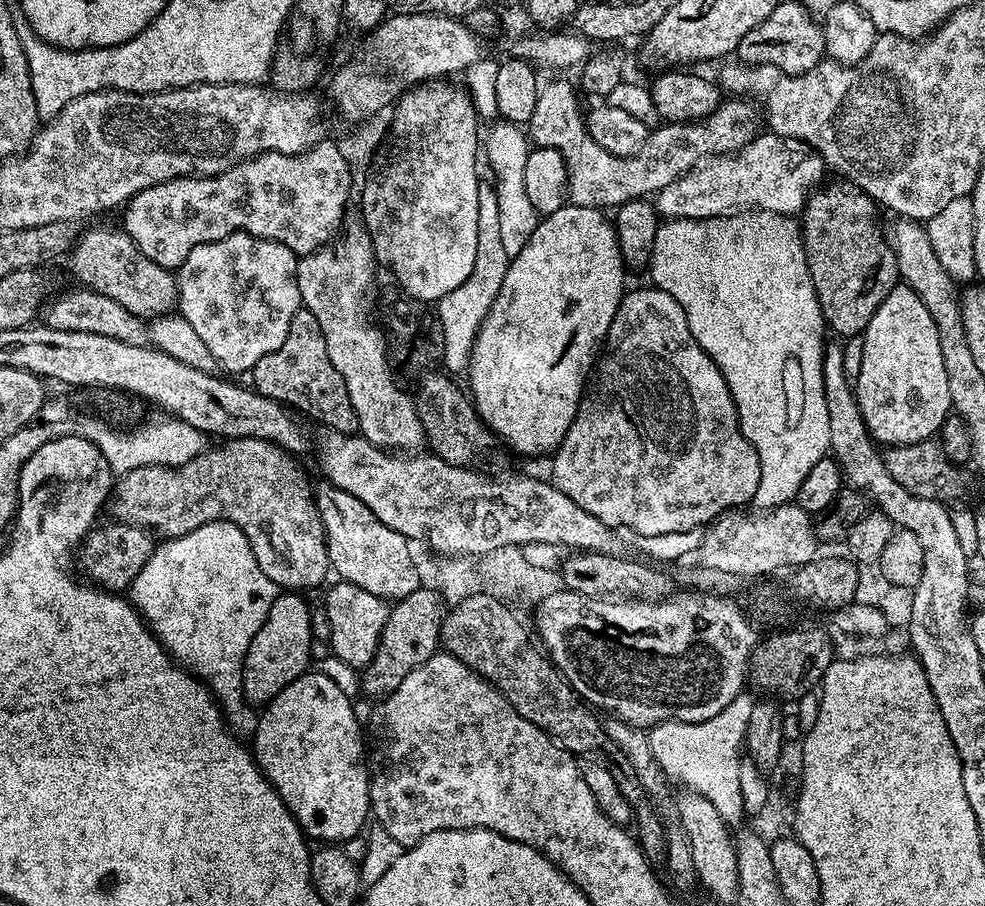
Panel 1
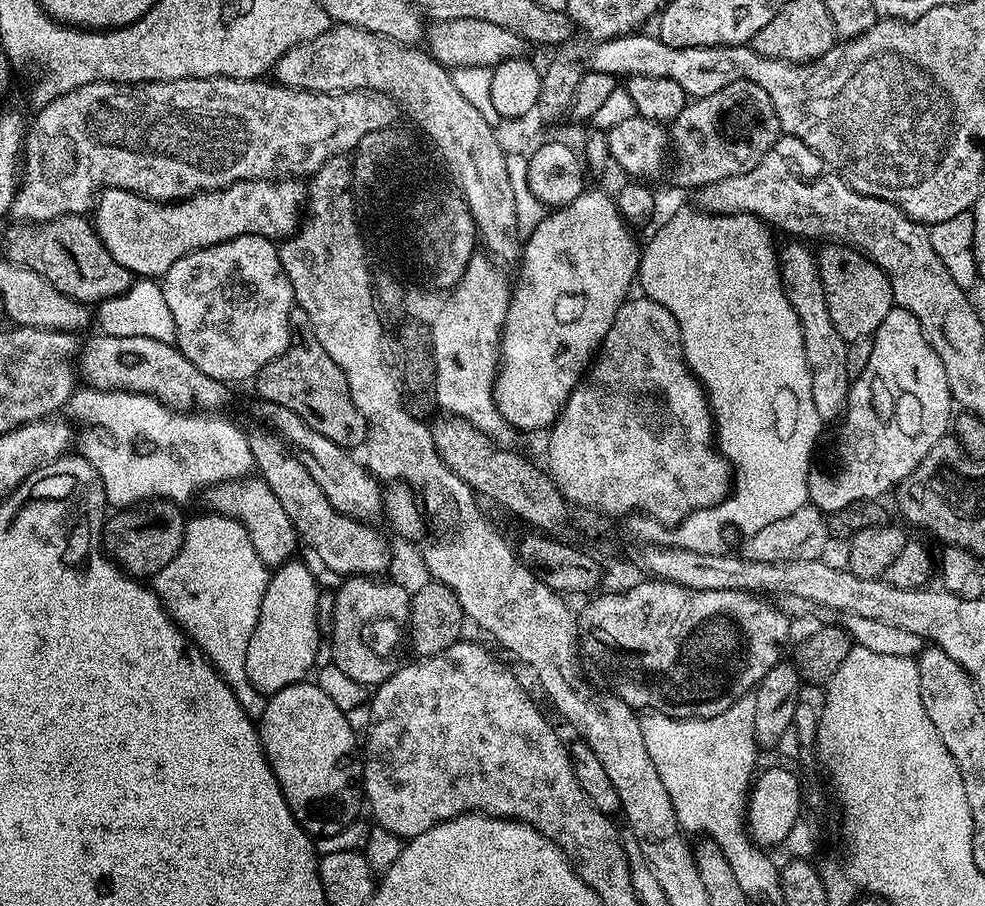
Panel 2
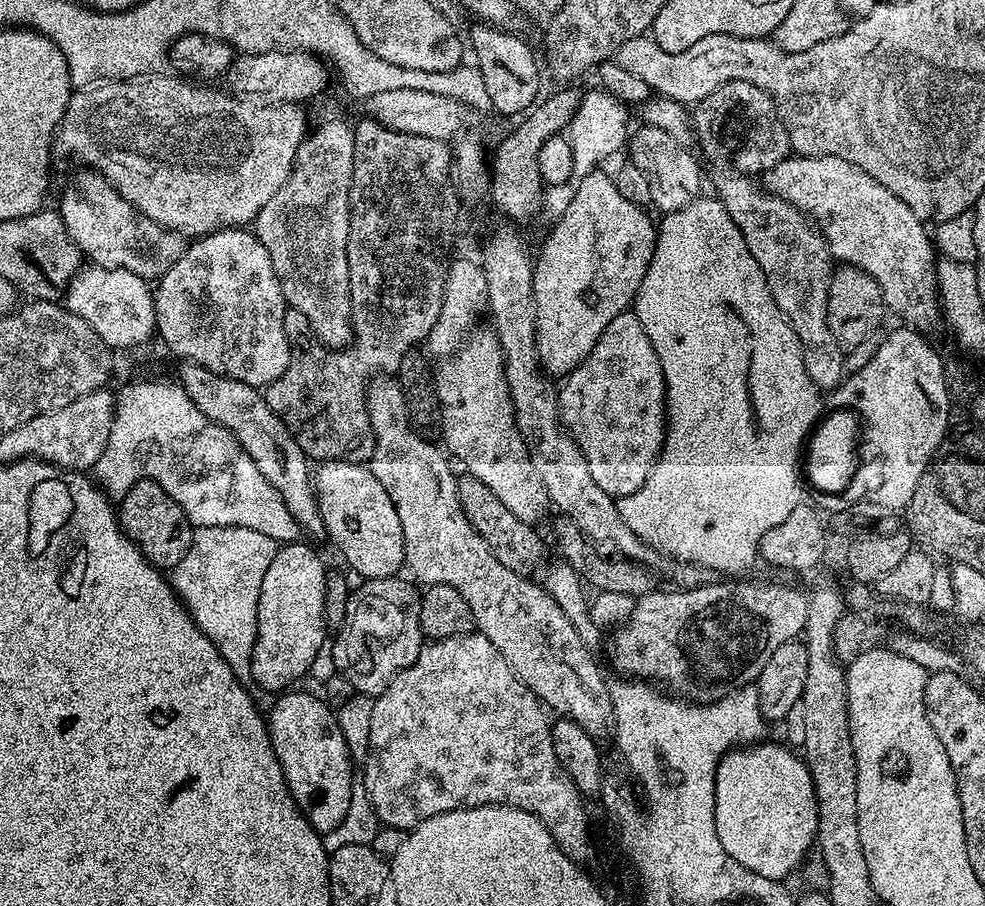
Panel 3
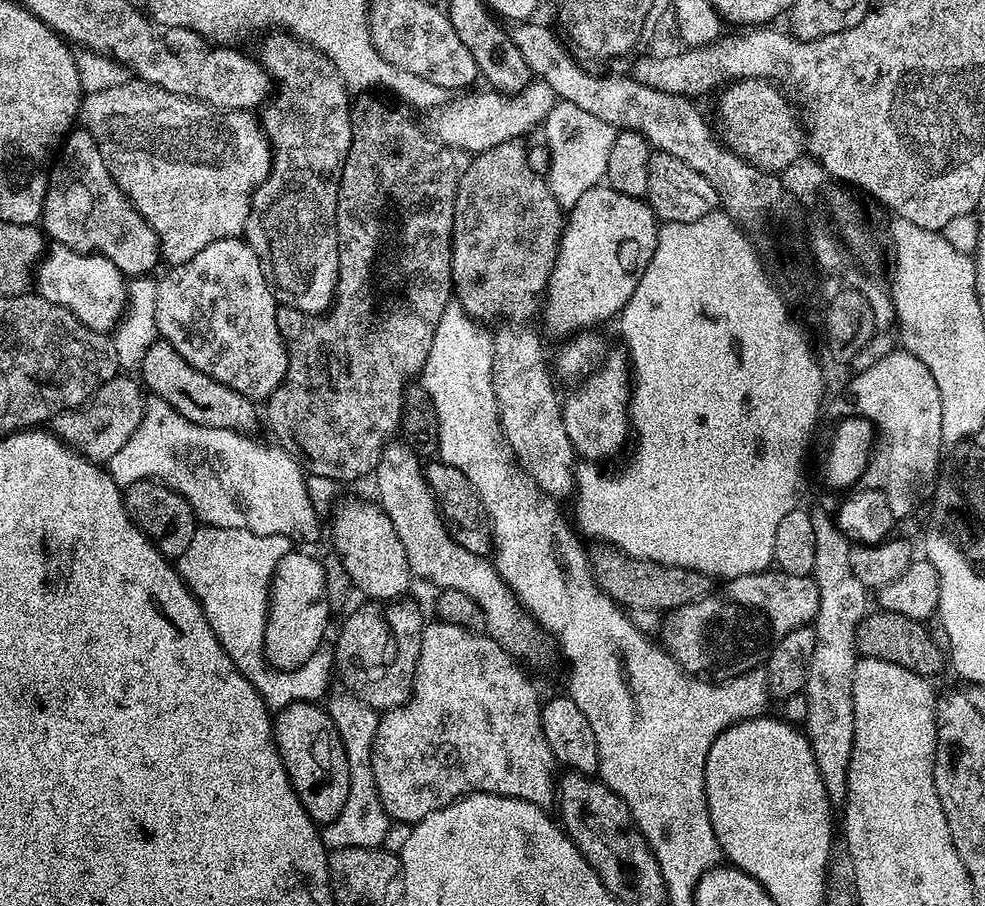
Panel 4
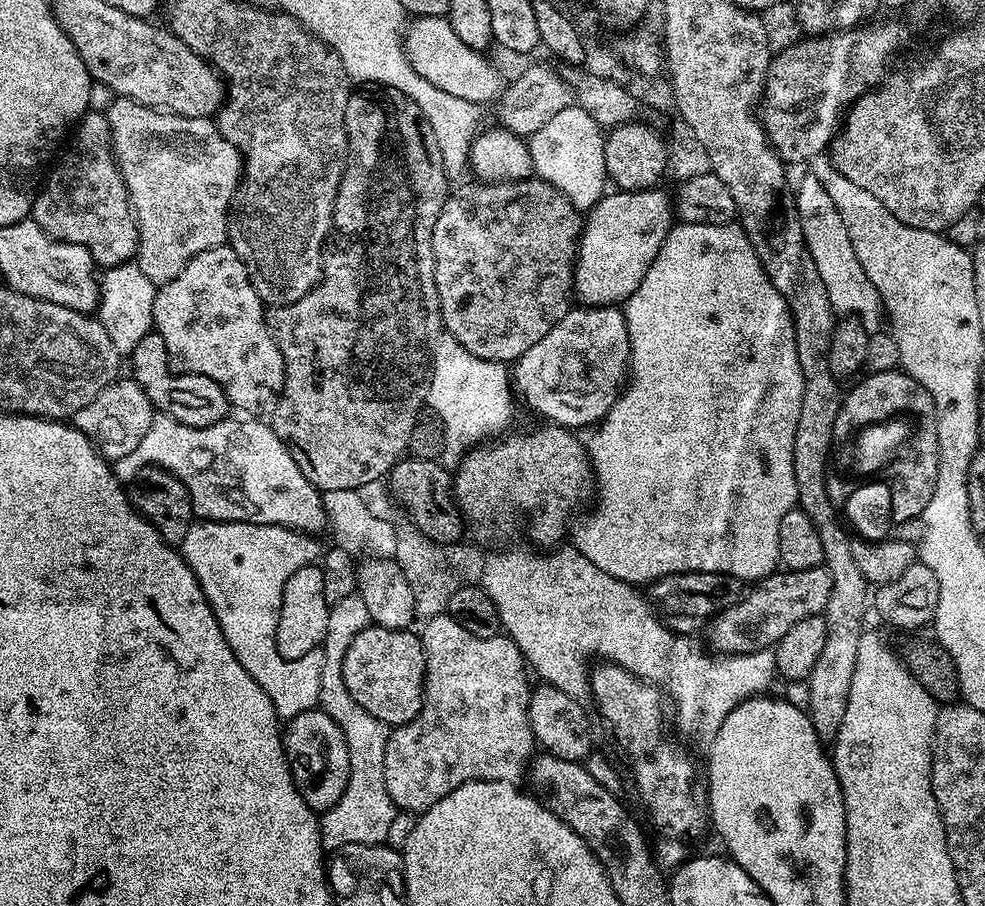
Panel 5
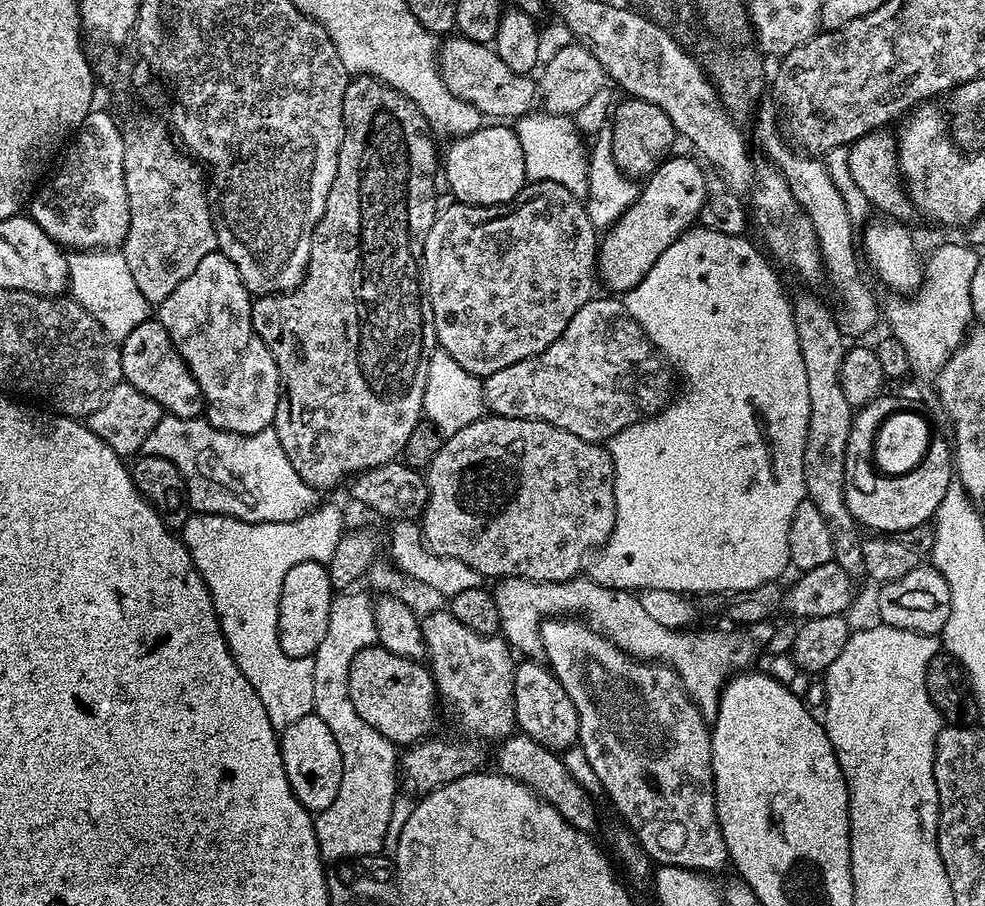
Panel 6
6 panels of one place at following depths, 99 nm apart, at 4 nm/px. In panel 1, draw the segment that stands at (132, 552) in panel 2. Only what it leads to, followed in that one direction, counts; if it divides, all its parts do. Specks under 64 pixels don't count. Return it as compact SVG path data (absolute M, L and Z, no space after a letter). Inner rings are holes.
M101 523L93 527L92 531L84 537L78 548L78 568L80 564L81 570L89 576L85 577L95 587L103 588L105 592L120 594L131 589L134 578L138 578L138 570L142 570L142 566L150 562L157 541L149 529L140 528L136 524L111 523L104 525Z

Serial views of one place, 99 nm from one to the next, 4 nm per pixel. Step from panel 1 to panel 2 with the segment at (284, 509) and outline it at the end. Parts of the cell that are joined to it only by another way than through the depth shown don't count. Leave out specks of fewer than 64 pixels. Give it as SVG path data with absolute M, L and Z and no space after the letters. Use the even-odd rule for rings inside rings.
M241 478L231 482L213 484L207 489L206 496L208 496L209 506L212 507L209 509L213 513L228 516L231 520L238 521L247 530L258 558L262 558L262 562L268 565L269 569L275 570L297 555L296 528L290 522L286 510L282 510L282 502L274 498L270 486L266 486L264 480Z

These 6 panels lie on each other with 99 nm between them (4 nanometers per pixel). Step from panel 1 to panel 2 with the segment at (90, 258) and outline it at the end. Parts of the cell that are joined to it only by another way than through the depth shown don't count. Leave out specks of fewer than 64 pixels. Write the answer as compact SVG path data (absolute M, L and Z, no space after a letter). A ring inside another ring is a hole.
M87 215L59 216L41 224L9 223L4 232L3 255L19 268L29 268L62 294L92 306L122 295L134 283L126 266L118 266L98 238L93 221Z

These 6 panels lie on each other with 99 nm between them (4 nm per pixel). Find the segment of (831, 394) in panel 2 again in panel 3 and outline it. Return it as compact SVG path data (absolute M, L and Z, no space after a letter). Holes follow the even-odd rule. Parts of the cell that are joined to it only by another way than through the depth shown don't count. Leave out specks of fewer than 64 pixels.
M724 174L717 182L718 199L734 218L734 226L746 238L746 246L750 254L754 254L754 262L758 262L758 270L766 278L766 286L786 322L790 322L790 330L798 334L798 342L802 346L802 362L806 362L806 374L821 390L840 387L846 373L844 370L845 349L841 348L838 338L830 330L830 322L826 318L826 298L830 290L830 278L834 271L834 261L824 235L790 202L781 196L775 196L765 190L755 179L744 174Z

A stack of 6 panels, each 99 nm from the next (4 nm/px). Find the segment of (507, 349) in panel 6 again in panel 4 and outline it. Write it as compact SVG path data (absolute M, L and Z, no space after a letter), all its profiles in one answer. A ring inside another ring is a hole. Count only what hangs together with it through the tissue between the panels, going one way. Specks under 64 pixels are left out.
M520 140L502 142L502 146L494 146L485 152L477 152L471 157L468 165L463 165L458 190L456 191L456 201L454 202L454 226L452 227L452 286L454 296L461 306L477 322L488 322L486 320L500 320L503 316L513 316L513 321L528 322L532 315L539 313L542 308L542 301L548 291L550 276L554 270L556 255L560 249L560 239L564 233L564 222L566 212L559 202L556 201L552 193L549 181L543 175L536 173L530 168L527 162L529 149L522 146Z

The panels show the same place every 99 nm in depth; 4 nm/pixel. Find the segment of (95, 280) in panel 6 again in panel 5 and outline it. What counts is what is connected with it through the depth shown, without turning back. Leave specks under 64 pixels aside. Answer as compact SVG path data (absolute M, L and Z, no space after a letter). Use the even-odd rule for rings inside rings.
M135 262L116 264L112 268L104 268L99 277L100 303L98 305L98 319L110 334L110 342L114 342L114 350L122 354L131 354L138 344L150 331L153 331L152 315L154 314L154 298L157 285L142 274L140 265Z

